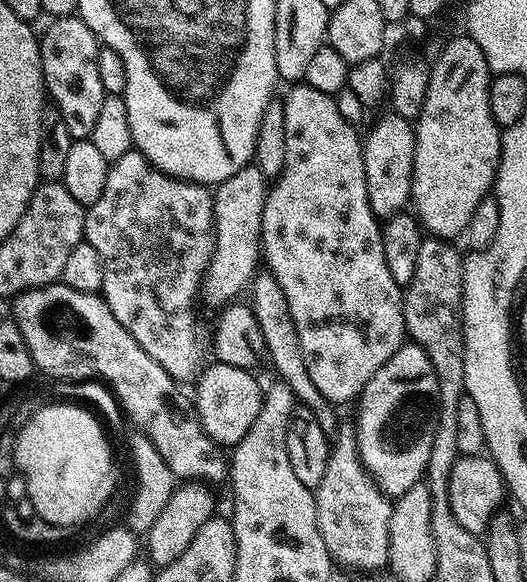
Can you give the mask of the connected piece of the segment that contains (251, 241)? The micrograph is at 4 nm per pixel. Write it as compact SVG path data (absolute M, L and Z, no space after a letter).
M251 163L241 168L235 175L230 176L219 184L214 191L214 226L215 248L213 259L207 269L202 282L202 299L215 309L224 307L233 302L243 288L244 290L253 282L260 269L262 261L262 217L266 194L268 192L268 179L259 171L258 166Z

